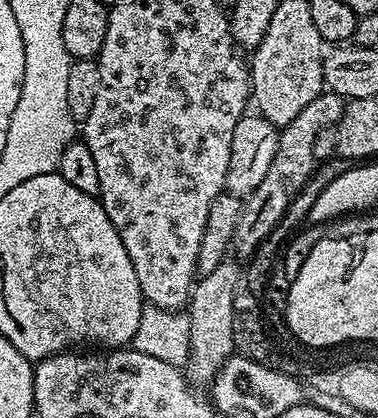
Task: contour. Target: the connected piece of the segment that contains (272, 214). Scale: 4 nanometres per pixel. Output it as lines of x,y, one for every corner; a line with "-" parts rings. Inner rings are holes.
324,90
320,96
313,98
313,102
309,102
309,106
305,106
305,110
301,110
301,114
297,114
297,118
293,118
293,122
281,129
279,143
275,145
275,157
267,174
256,190
244,199
241,218
238,219
232,238
232,249
236,257
253,256
260,242
267,239
272,229
279,225
287,205
302,190
305,182
309,182
317,167
317,161
313,158
313,141
317,134
321,134
321,130
338,125
339,119
343,117
344,107
344,97

